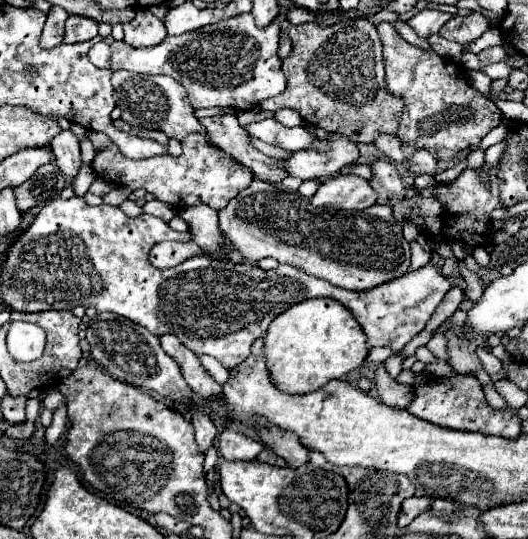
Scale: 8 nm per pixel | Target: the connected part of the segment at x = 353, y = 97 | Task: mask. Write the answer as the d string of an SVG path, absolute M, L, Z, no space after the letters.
M368 18L342 20L328 28L316 24L294 26L286 20L282 22L282 34L292 40L292 52L282 60L288 86L282 94L262 100L262 110L298 110L308 124L346 134L354 144L372 142L380 132L396 134L398 100L386 90L382 42Z

